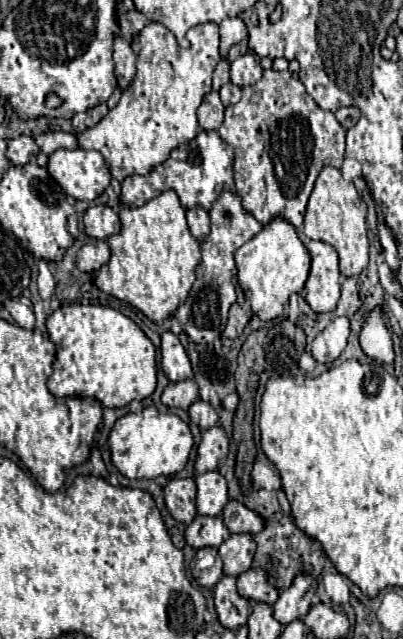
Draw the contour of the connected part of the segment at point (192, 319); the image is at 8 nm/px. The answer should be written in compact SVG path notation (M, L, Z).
M225 192L217 198L209 216L211 216L211 232L205 238L205 242L201 244L203 260L197 268L197 280L189 292L189 298L175 312L175 318L179 320L181 328L185 330L189 340L195 344L211 344L215 338L221 336L221 330L227 324L229 306L237 298L235 286L233 286L233 276L237 274L233 254L247 240L251 240L255 234L259 234L263 228L251 214L247 214L243 210L241 198L231 192Z

